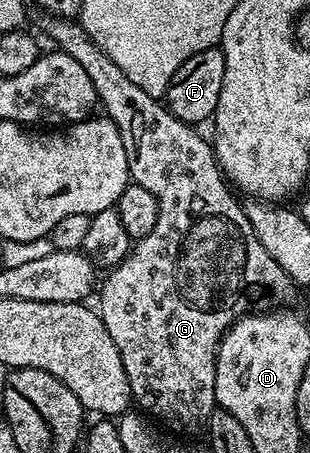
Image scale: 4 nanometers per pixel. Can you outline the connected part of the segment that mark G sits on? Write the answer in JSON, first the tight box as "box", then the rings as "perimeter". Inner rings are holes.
{"box":[40,16,294,435],"perimeter":[[[41,16],[40,25],[59,52],[70,55],[86,71],[96,88],[96,100],[103,112],[118,127],[126,147],[128,175],[135,184],[146,187],[158,199],[158,223],[150,235],[139,238],[129,254],[111,270],[99,286],[98,312],[130,379],[132,400],[149,418],[176,435],[203,434],[216,404],[216,356],[220,340],[230,326],[257,307],[284,307],[292,297],[294,282],[270,259],[270,251],[258,243],[254,227],[246,215],[241,198],[236,198],[216,160],[215,148],[199,132],[169,111],[167,104],[146,95],[138,83],[126,79],[122,67],[86,35],[79,20]]]}

